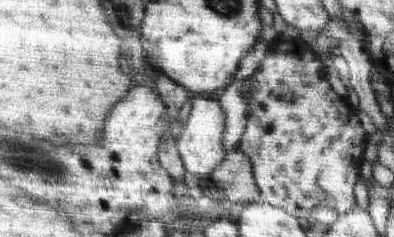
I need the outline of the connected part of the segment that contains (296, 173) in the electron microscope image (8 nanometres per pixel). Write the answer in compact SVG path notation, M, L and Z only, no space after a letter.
M283 37L251 77L255 87L247 95L247 104L251 104L251 121L240 147L243 148L243 154L253 160L263 200L287 209L297 218L311 217L319 205L327 205L340 215L352 212L358 207L355 187L366 169L368 133L348 97L335 93L331 87L327 79L328 68L319 53L312 50L305 39Z

